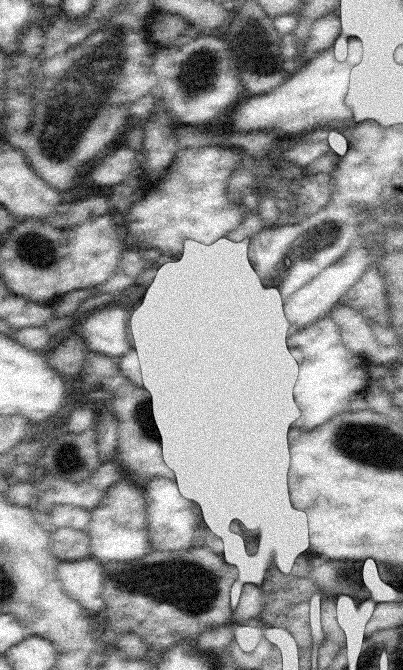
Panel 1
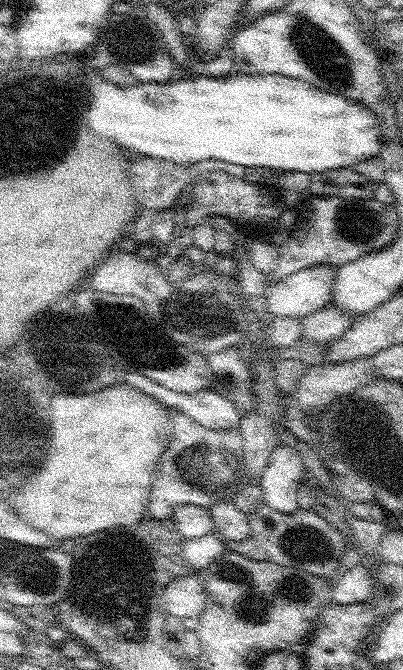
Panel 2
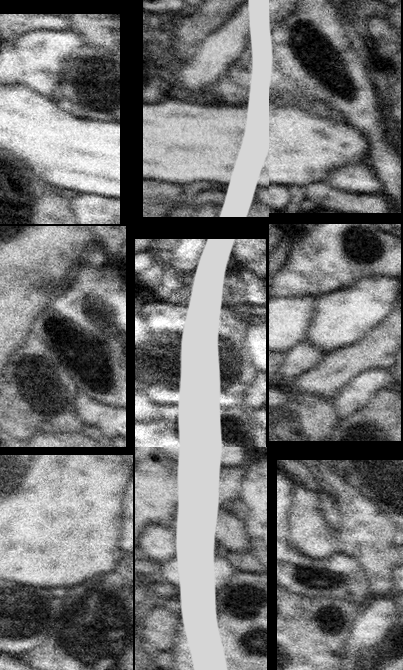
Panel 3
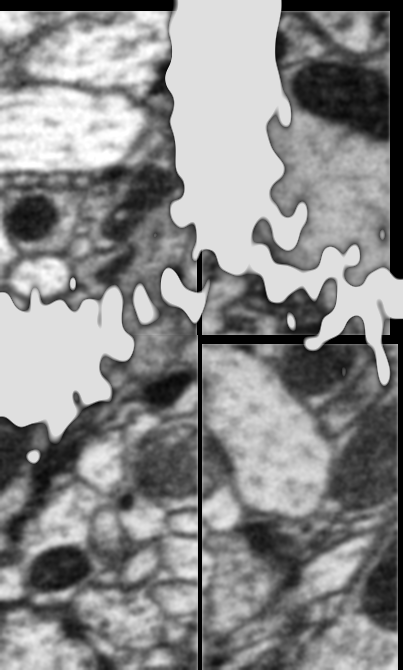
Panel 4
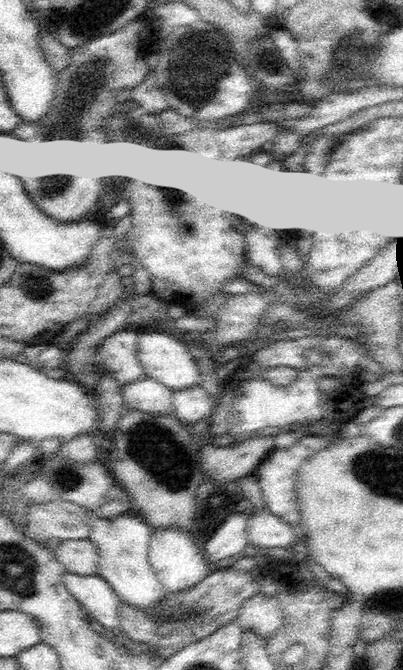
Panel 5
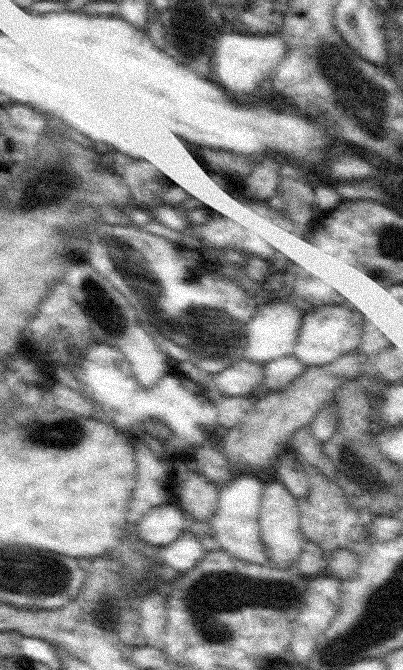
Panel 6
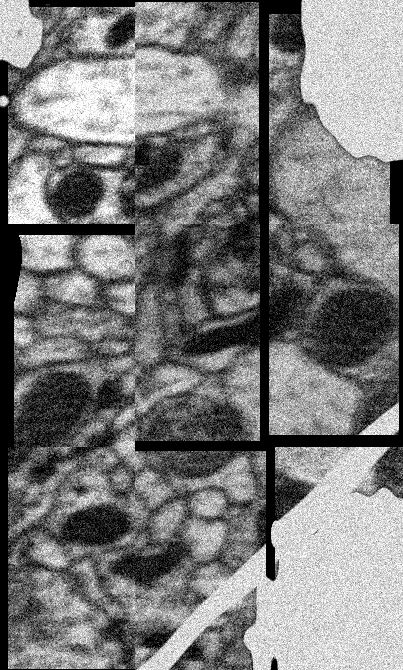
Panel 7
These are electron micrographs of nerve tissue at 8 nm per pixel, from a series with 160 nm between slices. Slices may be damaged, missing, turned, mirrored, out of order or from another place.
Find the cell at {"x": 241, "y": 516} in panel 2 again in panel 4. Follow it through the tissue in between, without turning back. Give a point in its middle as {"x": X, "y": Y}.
{"x": 138, "y": 567}

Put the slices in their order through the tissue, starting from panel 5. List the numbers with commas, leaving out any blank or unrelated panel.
5, 1, 6, 3, 2, 7, 4

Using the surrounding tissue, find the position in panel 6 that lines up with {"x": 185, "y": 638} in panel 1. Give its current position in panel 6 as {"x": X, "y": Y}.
{"x": 205, "y": 653}

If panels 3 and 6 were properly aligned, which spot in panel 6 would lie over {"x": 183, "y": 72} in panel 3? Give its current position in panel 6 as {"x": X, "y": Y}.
{"x": 238, "y": 47}

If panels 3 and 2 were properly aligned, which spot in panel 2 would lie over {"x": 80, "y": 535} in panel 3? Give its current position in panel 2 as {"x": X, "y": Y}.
{"x": 98, "y": 497}

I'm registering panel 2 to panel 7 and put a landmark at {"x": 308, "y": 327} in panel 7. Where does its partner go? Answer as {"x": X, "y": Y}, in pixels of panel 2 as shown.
{"x": 113, "y": 353}

